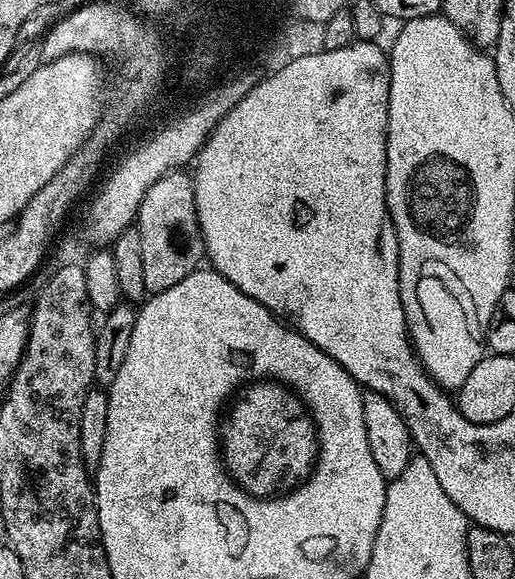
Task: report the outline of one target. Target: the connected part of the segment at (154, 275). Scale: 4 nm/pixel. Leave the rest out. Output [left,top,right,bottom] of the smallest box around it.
[136,170,206,293]

